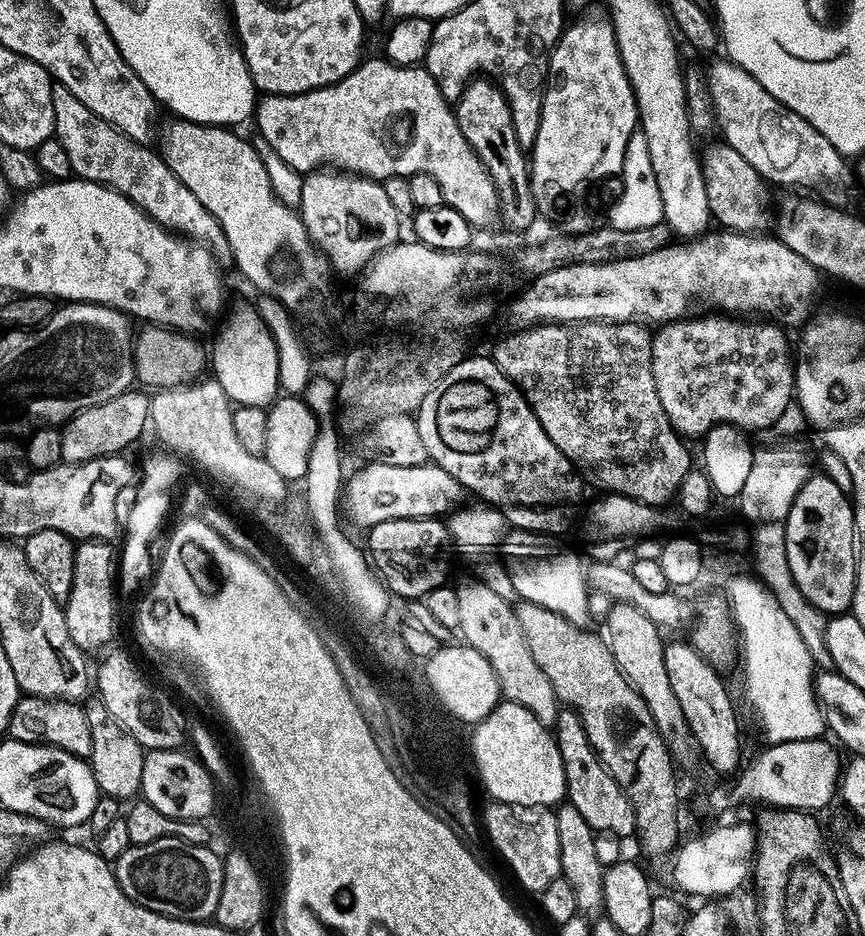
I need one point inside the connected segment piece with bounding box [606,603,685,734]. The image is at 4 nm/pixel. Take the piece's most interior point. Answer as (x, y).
(635, 641)

